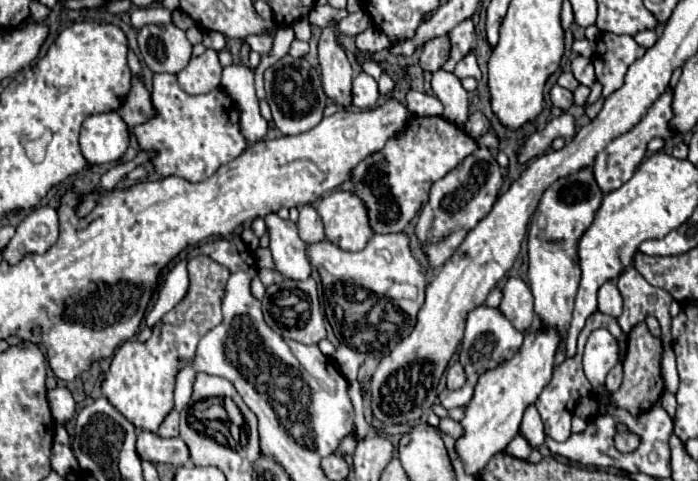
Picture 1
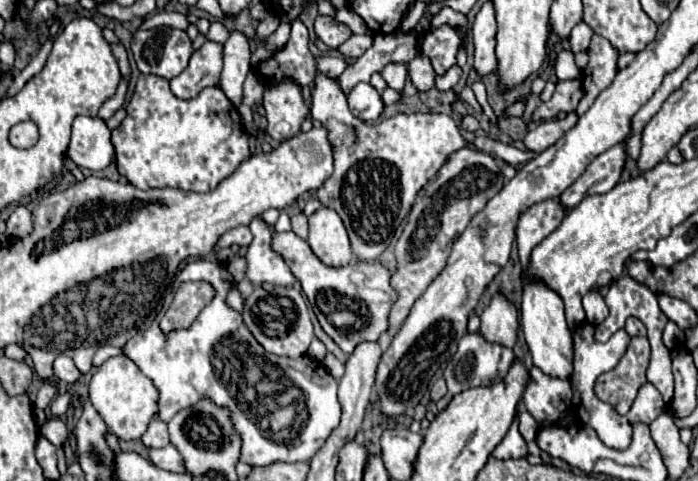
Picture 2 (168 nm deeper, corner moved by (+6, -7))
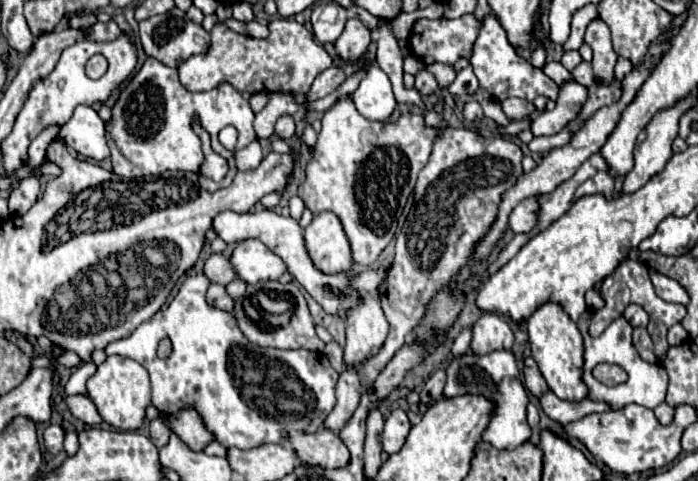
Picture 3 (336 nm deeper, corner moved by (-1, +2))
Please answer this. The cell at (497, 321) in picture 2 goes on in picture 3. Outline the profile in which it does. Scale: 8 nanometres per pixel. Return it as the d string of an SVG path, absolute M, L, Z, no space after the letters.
M482 313L472 327L472 341L468 353L492 353L498 349L512 349L514 333L506 319L494 313Z

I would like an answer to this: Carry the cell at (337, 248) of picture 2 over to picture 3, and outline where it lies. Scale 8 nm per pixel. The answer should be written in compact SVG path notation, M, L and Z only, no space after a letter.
M320 213L304 231L306 251L322 273L344 273L352 267L352 253L342 223L334 213Z

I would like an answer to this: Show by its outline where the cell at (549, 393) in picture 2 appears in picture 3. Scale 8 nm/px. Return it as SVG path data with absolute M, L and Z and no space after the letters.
M526 357L526 359L524 359L524 369L522 369L522 373L524 373L524 387L526 387L534 397L538 397L538 395L542 395L544 391L548 391L548 385L546 385L546 381L544 381L542 373L538 371L538 365L536 365L536 361L534 361L532 357Z

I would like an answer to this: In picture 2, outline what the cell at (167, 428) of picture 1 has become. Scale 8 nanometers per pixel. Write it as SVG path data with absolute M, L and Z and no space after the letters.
M153 418L147 432L143 434L143 444L147 448L163 448L169 444L169 434L167 434L167 424L159 418Z

